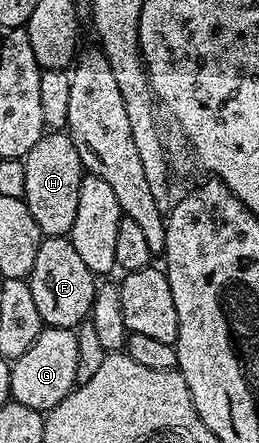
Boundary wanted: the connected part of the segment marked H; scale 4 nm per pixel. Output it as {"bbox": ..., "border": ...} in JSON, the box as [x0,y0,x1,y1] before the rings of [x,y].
{"bbox":[23,132,83,238],"border":[[[47,132],[27,152],[23,159],[27,168],[27,188],[25,203],[31,208],[31,216],[35,216],[35,224],[39,224],[42,235],[60,238],[68,235],[71,224],[75,224],[75,211],[79,209],[79,184],[83,177],[83,167],[79,160],[79,152],[75,152],[75,144],[68,133]]]}

